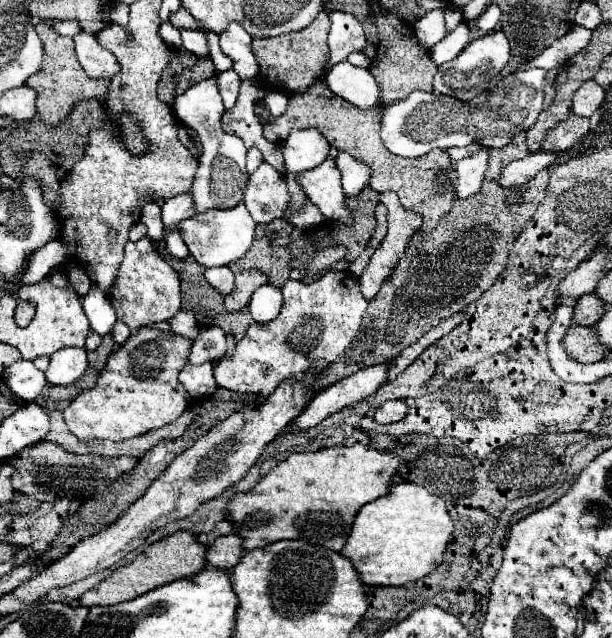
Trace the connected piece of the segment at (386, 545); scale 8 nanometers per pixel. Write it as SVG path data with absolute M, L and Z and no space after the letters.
M395 482L385 496L359 508L341 554L353 562L363 584L403 586L439 566L451 532L453 520L439 496L419 484Z

